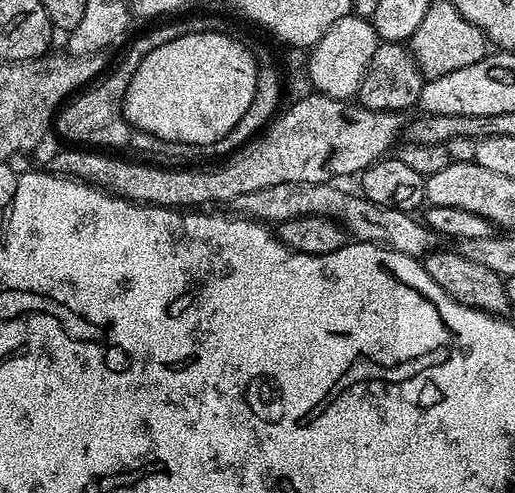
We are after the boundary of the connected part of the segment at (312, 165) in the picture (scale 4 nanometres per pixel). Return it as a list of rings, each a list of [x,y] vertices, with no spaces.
[[[317,91],[308,98],[293,102],[290,107],[291,109],[284,110],[275,121],[273,118],[247,143],[222,159],[219,165],[210,165],[207,169],[178,169],[182,167],[163,167],[158,163],[145,165],[142,161],[125,161],[122,155],[111,155],[106,151],[95,152],[98,154],[92,158],[88,153],[74,150],[77,149],[74,147],[68,147],[66,148],[68,150],[57,155],[55,168],[65,176],[85,175],[84,180],[90,185],[104,190],[105,193],[111,193],[114,197],[123,197],[126,201],[167,207],[204,207],[207,206],[204,204],[212,201],[234,203],[242,195],[260,191],[262,188],[276,187],[277,184],[334,183],[339,180],[337,177],[361,174],[364,169],[389,152],[388,147],[393,143],[398,131],[400,133],[403,128],[403,116],[399,113],[372,111],[353,100],[341,101],[335,97],[323,97]]]

